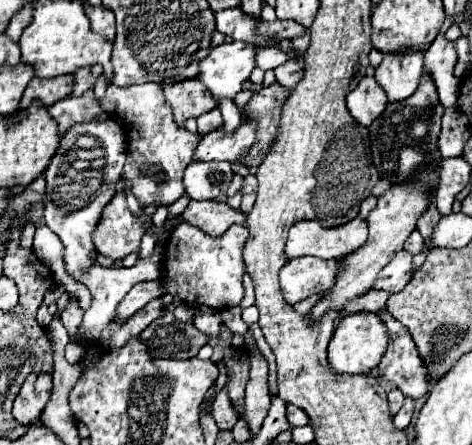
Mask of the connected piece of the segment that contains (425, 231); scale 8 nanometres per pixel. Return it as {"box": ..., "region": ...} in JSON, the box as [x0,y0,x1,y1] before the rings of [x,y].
{"box":[418,194,442,248],"region":[[[432,194],[432,204],[430,204],[430,208],[428,208],[426,214],[418,220],[418,230],[420,230],[420,234],[424,236],[424,242],[426,242],[428,248],[434,248],[434,244],[432,244],[432,230],[434,230],[434,226],[438,224],[440,218],[442,218],[442,216],[440,216],[436,204],[434,204],[434,194]]]}

